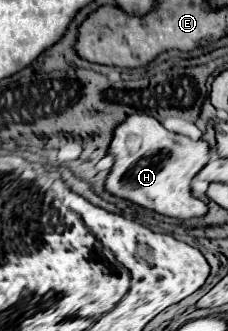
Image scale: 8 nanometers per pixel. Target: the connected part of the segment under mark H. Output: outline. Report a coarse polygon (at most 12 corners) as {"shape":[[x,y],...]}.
{"shape":[[130,115],[106,191],[166,217],[202,217],[190,181],[202,139]]}

